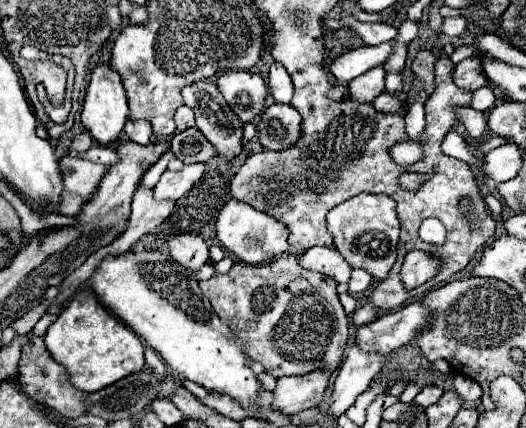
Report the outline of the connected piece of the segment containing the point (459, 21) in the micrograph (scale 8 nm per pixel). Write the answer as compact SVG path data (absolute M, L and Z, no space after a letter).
M463 16L446 17L444 23L442 23L442 33L450 35L450 37L456 37L464 31L466 25L468 25L468 21Z

